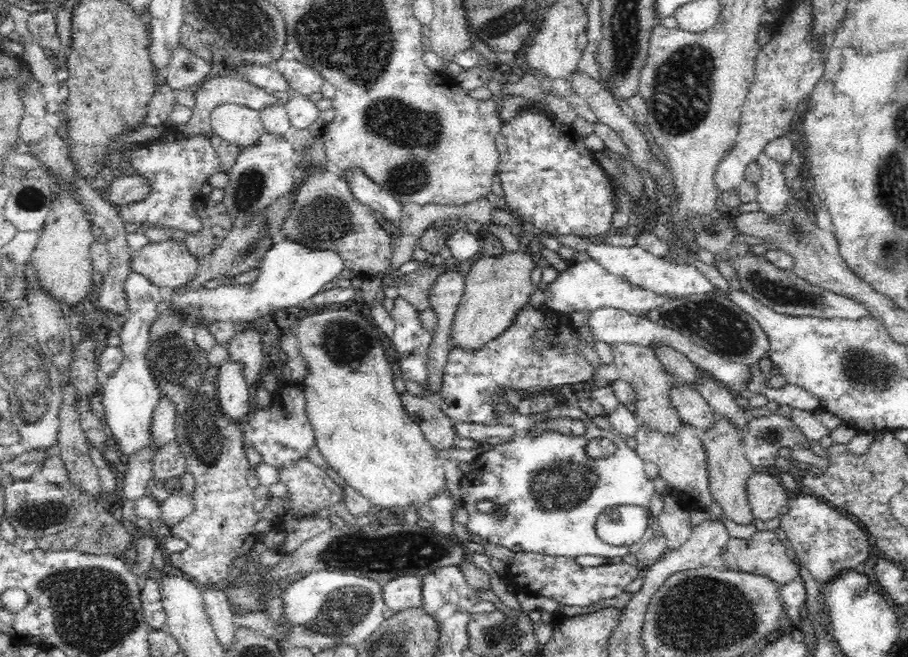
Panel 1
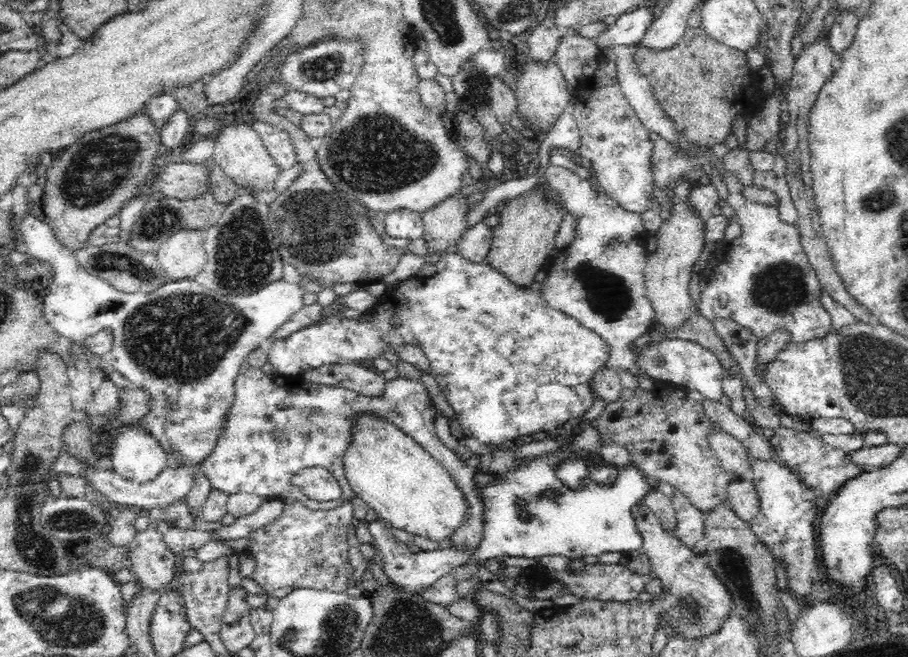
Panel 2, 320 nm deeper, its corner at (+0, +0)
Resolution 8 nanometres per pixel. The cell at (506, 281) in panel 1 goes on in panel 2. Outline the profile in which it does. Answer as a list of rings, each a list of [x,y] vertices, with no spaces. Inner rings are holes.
[[[539,183],[537,188],[527,194],[506,200],[504,210],[499,213],[500,224],[491,229],[491,248],[485,263],[503,274],[514,286],[528,288],[534,278],[542,274],[542,264],[554,251],[554,237],[562,217],[566,216],[567,212],[562,204],[559,204],[559,198],[551,196],[552,194],[548,183]]]

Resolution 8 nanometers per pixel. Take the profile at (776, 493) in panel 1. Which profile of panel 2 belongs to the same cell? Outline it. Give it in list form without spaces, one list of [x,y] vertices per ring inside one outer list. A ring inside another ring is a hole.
[[[733,479],[727,486],[732,510],[744,521],[751,521],[760,512],[760,497],[753,481]]]

